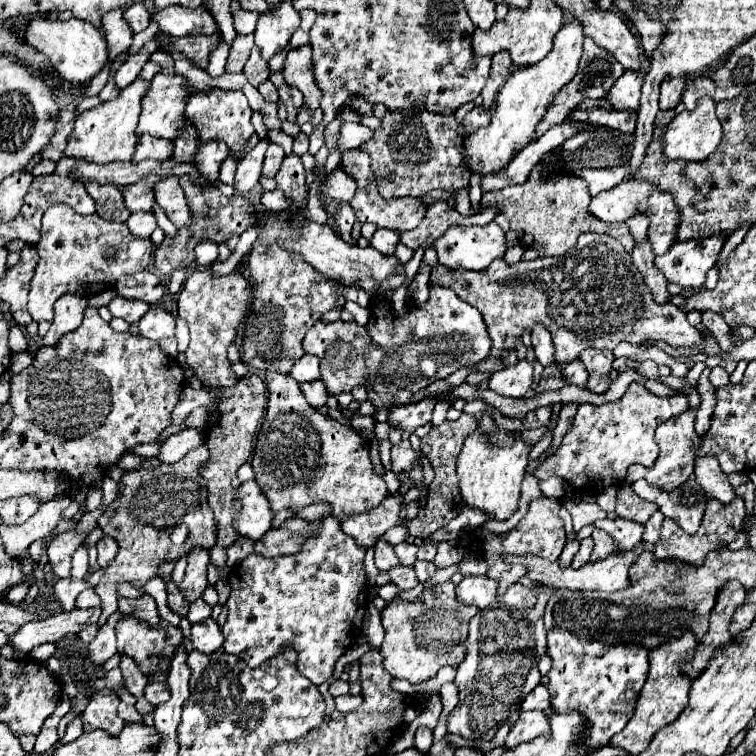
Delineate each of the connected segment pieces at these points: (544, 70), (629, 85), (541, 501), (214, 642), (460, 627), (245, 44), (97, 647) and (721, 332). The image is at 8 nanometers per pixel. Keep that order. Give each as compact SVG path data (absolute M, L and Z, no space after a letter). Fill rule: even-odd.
M576 19L566 21L560 33L556 33L554 49L542 61L530 67L520 67L508 77L506 85L498 93L490 125L474 131L464 139L464 153L468 157L468 167L472 171L478 171L482 177L498 173L502 167L510 163L510 157L516 149L522 149L532 141L536 125L546 115L552 99L572 79L572 75L576 75L578 61L582 57L582 43L584 33L580 23Z
M642 69L624 71L624 75L616 81L612 91L608 91L608 99L614 109L638 109L640 105L640 87L644 83L646 73Z
M538 497L538 499L532 499L530 501L528 513L524 515L524 519L514 529L508 531L510 535L490 533L484 527L478 527L475 530L478 533L476 537L478 541L480 536L483 559L488 563L488 573L486 575L500 581L498 597L502 597L504 591L510 585L518 583L518 579L526 575L526 565L510 565L510 563L504 561L506 555L524 556L533 554L541 558L549 559L550 561L556 561L560 557L560 551L562 551L562 547L566 543L566 533L564 533L564 523L562 523L558 511L560 511L560 499Z
M206 619L204 623L196 623L192 625L192 645L194 649L202 651L202 653L214 653L220 651L224 645L224 635L222 629L218 627L218 623L214 619Z
M450 581L426 589L412 603L394 599L382 611L382 627L386 637L380 647L380 653L384 657L386 671L394 679L406 679L414 685L436 677L438 669L442 669L444 665L458 667L466 655L464 641L468 637L468 623L478 611L478 607L464 605L456 599L455 585ZM432 607L444 613L426 613Z
M238 35L230 47L230 57L226 63L226 73L240 73L244 69L244 63L248 61L248 55L254 47L252 35Z
M114 613L108 617L106 625L98 631L98 635L94 637L94 641L88 645L88 661L92 663L92 667L100 667L106 659L110 659L112 655L116 655L116 635L114 635L114 627L116 621L120 621L122 613Z
M702 311L702 325L706 327L706 331L710 331L718 339L718 343L720 343L720 347L724 347L724 351L728 347L732 347L732 343L730 343L732 329L728 327L728 323L718 313Z

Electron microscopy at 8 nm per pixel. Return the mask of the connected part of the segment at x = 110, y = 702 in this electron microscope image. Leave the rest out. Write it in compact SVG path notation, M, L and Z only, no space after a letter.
M100 689L98 693L94 693L90 697L88 707L80 715L84 723L84 731L90 733L92 729L104 729L110 735L118 735L124 727L124 721L116 713L118 703L120 699L112 689Z

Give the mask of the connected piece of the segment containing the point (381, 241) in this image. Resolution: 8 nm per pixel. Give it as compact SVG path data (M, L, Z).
M376 229L374 237L370 239L370 245L380 251L382 255L394 255L396 245L400 241L400 233L392 229Z

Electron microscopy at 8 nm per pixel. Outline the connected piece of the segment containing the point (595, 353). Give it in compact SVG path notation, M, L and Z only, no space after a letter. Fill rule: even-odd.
M584 349L578 357L588 371L586 389L592 393L606 393L610 387L610 371L614 355L608 349Z

